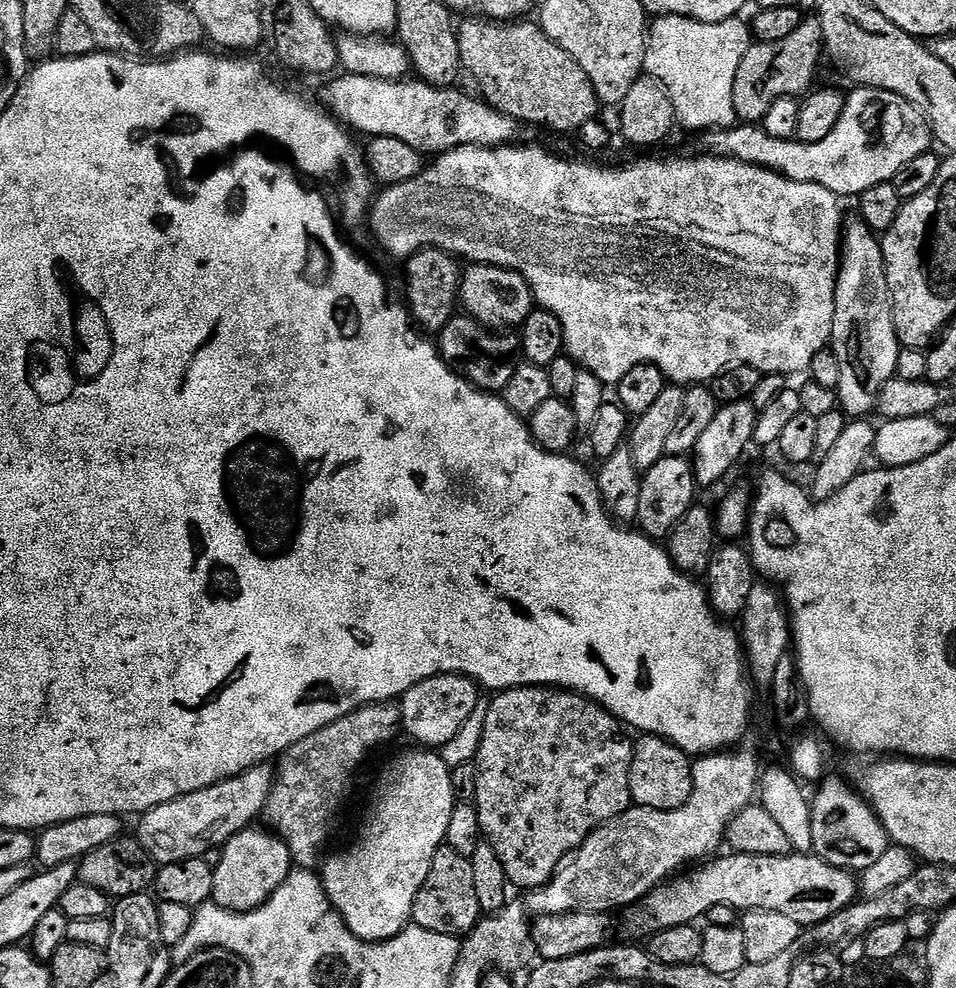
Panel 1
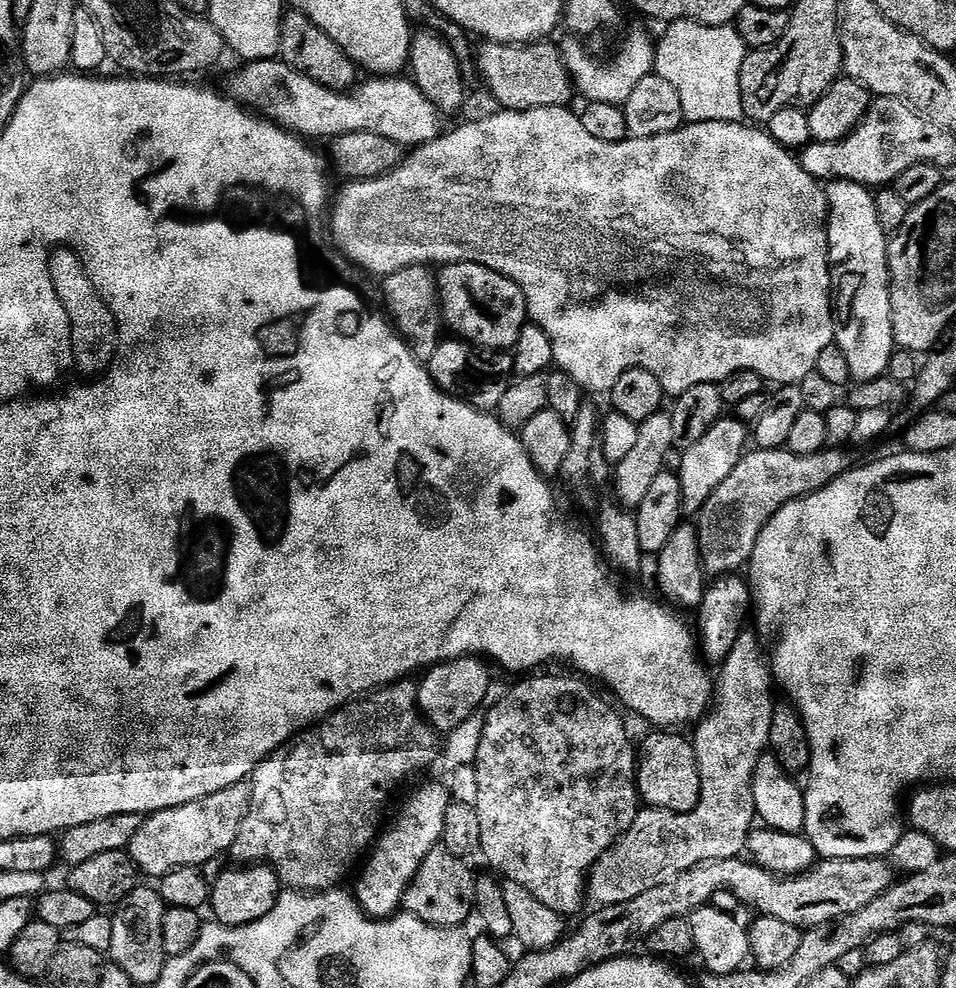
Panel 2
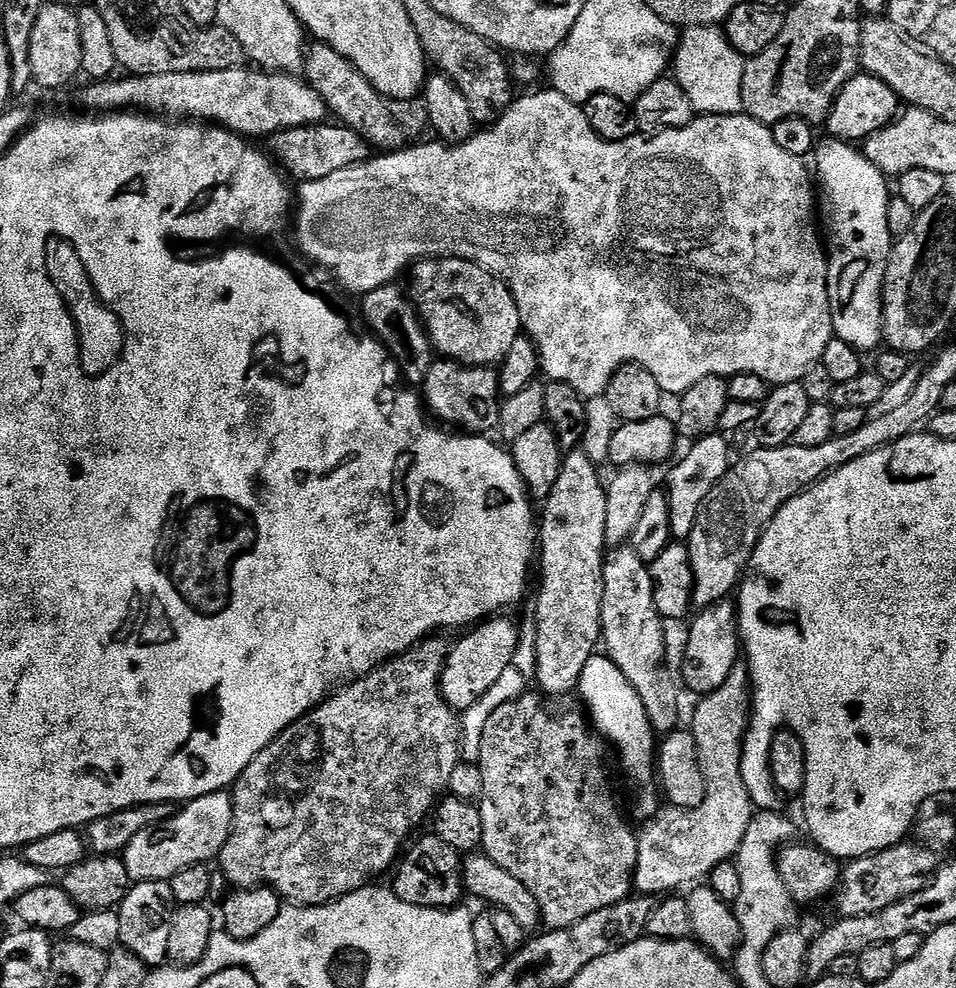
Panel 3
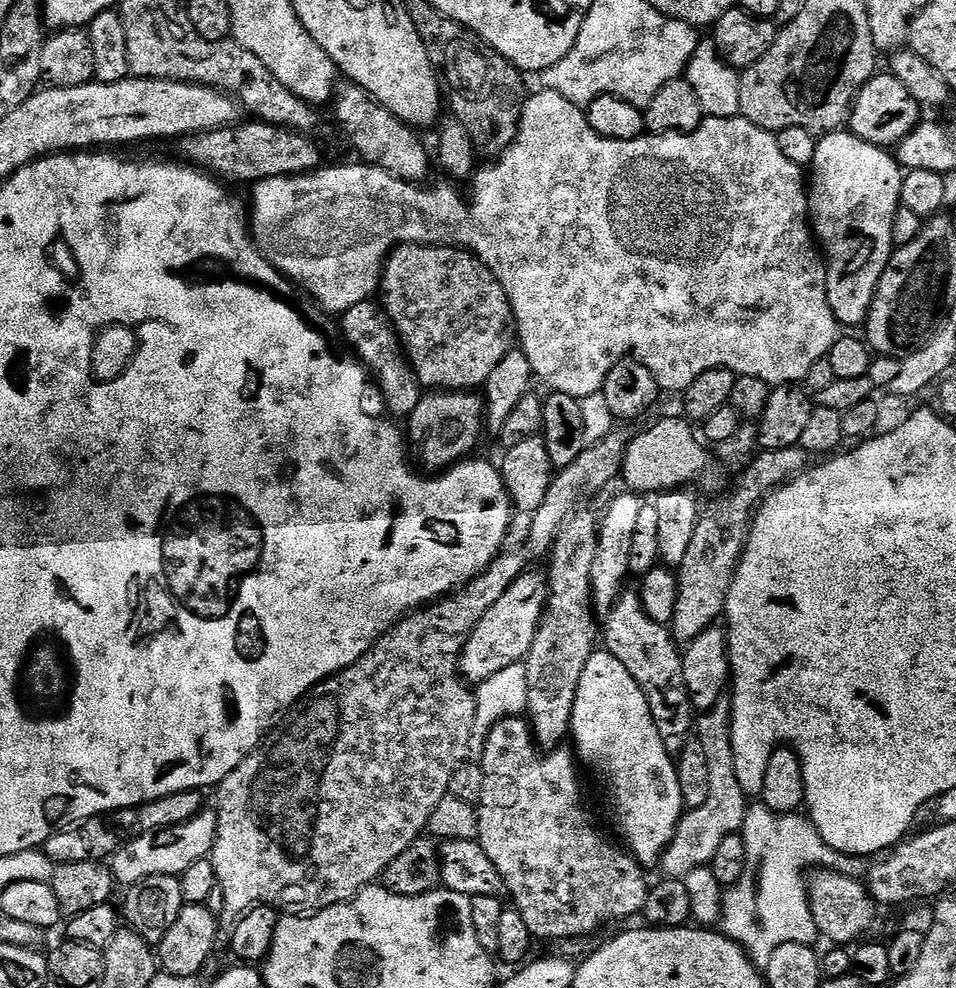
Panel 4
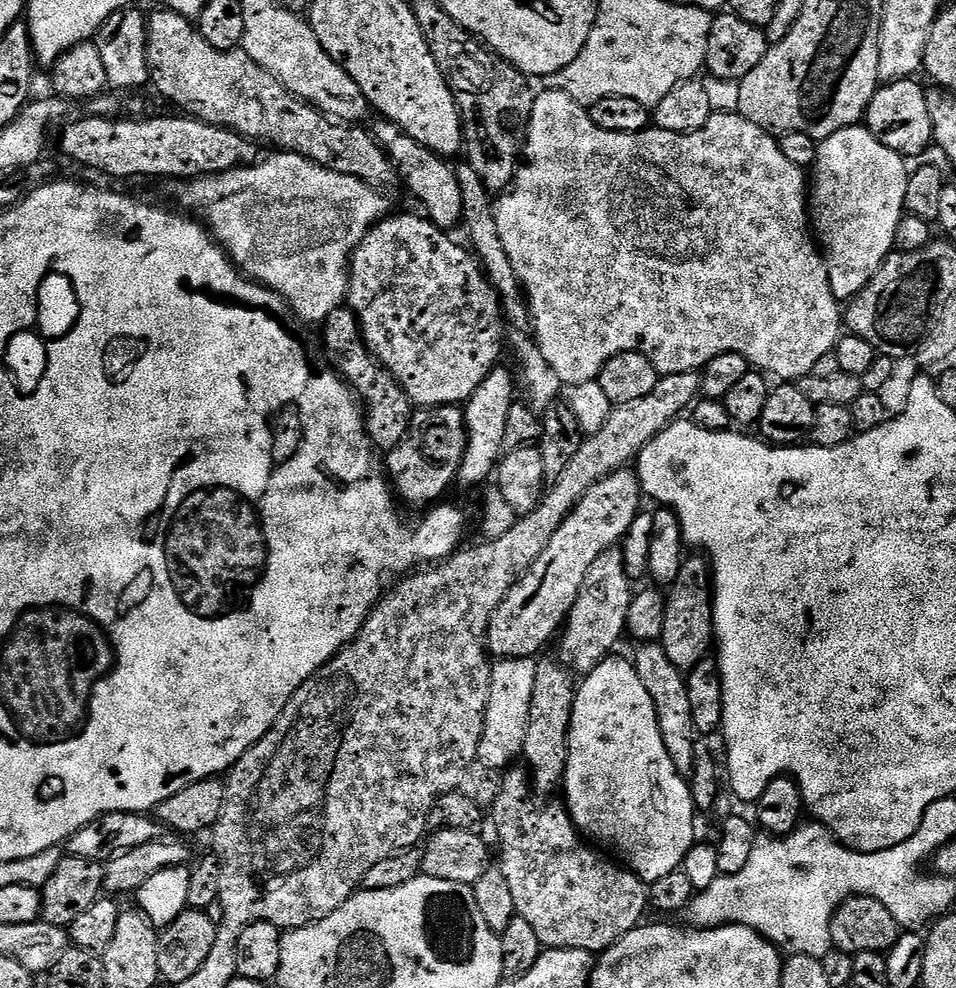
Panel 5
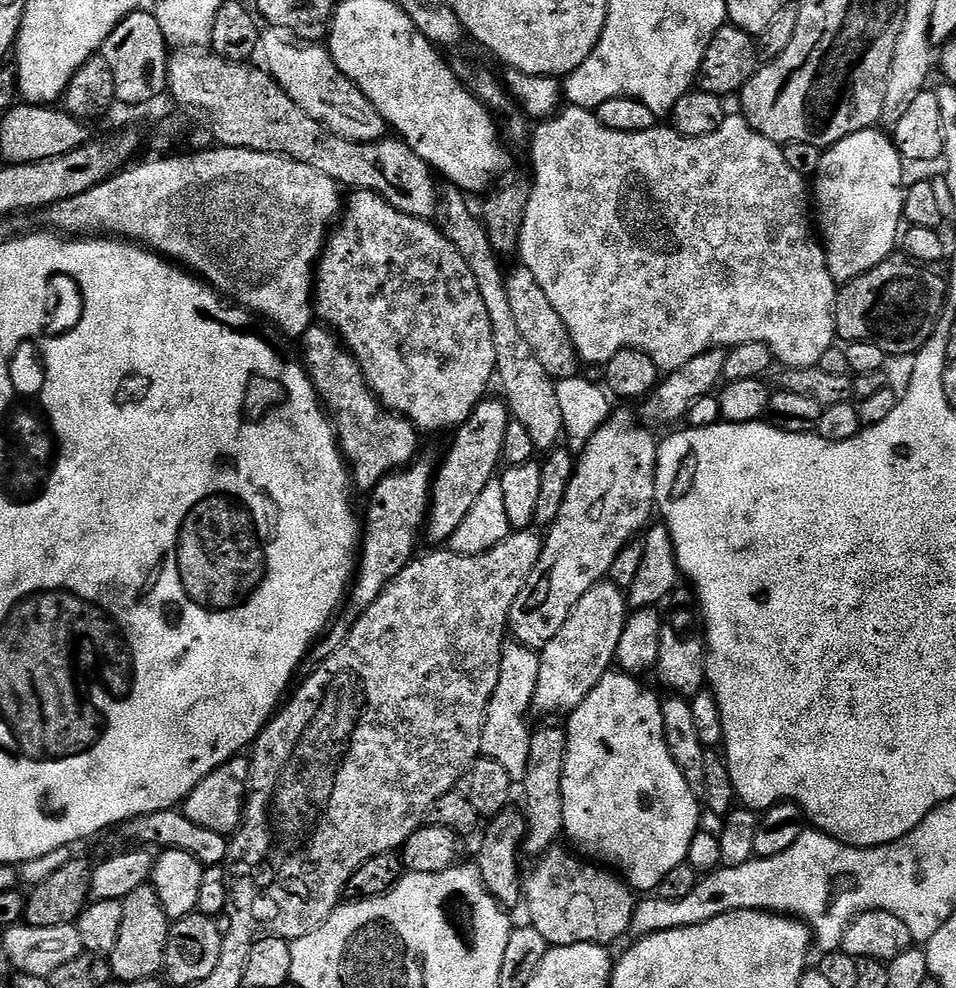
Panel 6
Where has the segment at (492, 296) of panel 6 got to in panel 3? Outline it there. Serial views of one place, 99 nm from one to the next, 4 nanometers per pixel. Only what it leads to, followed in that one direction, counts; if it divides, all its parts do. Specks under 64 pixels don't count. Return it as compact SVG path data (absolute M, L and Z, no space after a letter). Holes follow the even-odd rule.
M316 42L305 51L303 79L326 102L329 113L344 127L358 133L369 149L380 154L398 152L405 147L404 132L392 117L389 101L338 50Z

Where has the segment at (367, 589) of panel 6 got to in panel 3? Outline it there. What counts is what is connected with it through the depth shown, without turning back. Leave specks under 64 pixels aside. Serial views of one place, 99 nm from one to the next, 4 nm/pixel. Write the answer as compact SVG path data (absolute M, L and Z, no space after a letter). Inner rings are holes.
M447 358L433 359L430 374L426 374L422 385L422 400L437 421L445 420L440 422L453 424L456 427L453 429L468 434L488 434L491 428L492 431L499 429L502 397L500 374L495 367L478 368Z

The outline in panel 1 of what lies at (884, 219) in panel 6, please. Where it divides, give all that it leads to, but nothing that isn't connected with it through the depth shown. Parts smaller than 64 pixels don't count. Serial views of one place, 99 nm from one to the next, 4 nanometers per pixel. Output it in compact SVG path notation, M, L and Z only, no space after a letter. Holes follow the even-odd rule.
M857 222L843 229L842 251L840 253L840 277L836 279L836 305L834 306L834 330L832 331L831 351L842 366L842 382L838 389L839 407L849 417L868 418L877 411L880 392L888 380L893 379L898 366L900 339L894 330L892 317L892 295L888 289L888 275L884 265L884 249L867 223Z

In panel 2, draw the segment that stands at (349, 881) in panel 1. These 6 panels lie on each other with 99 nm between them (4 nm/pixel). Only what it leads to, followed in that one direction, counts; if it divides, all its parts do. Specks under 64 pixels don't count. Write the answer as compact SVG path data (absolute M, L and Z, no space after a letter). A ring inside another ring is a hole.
M443 783L424 784L408 801L404 804L404 809L400 812L400 817L392 824L392 829L385 831L377 839L366 863L363 865L364 873L360 876L360 881L356 884L354 895L360 901L361 907L374 918L387 918L397 915L401 911L404 903L404 896L408 893L408 888L415 882L416 875L422 866L425 858L443 841L444 827L448 817L448 809L452 807L454 801L451 793Z

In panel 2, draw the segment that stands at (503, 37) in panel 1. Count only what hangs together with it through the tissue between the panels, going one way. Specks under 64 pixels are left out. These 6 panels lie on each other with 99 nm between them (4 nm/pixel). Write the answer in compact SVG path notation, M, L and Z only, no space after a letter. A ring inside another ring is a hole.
M552 42L530 44L481 43L482 76L505 111L525 112L528 109L567 107L576 96L575 84L565 64L563 51Z

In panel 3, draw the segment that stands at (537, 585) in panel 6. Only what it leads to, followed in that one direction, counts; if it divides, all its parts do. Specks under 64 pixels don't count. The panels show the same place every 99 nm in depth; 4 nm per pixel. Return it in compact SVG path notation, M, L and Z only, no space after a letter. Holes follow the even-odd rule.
M497 614L473 627L471 630L465 631L464 636L457 644L453 643L448 650L448 660L444 664L444 669L440 675L440 692L444 695L445 702L456 709L457 713L463 714L470 706L474 706L474 702L478 698L482 698L482 694L486 694L486 690L490 690L490 686L494 686L494 682L498 682L498 678L502 678L502 670L513 667L516 656L516 647L520 644L520 632L516 629L516 624L512 620L507 620L507 615Z

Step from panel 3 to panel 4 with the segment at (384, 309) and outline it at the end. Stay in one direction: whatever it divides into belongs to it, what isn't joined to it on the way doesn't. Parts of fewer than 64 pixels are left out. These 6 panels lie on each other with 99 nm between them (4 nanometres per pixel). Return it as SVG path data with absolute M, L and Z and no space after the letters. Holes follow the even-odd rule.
M372 298L358 302L358 306L350 306L350 310L342 313L338 320L338 328L346 344L353 348L349 349L356 359L364 365L375 387L376 384L380 387L389 410L393 412L391 415L400 416L396 418L407 418L414 410L414 406L418 406L422 395L422 385L420 379L414 374L408 357L404 355L400 338L392 325L388 323L383 307Z

